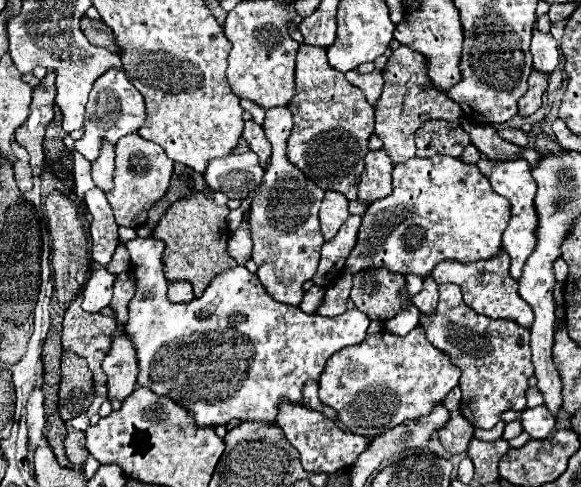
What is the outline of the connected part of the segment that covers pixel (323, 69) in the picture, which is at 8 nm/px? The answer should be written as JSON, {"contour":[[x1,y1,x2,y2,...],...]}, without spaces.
{"contour":[[301,45,297,51,295,97,289,101,293,129,287,139,287,159,295,163,323,191,339,191,349,201,357,199,357,181,363,171,363,159,369,151,369,137,375,133,373,107,363,91,345,79,345,73,333,69,323,47]]}

